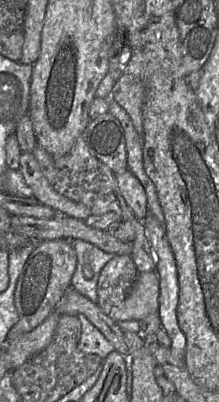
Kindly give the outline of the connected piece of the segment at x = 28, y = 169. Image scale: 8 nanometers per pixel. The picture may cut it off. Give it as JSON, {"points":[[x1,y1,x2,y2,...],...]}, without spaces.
{"points":[[21,152,20,171,27,185,33,190,34,197,41,203,53,208,59,214,64,214,83,222,91,215,87,206,70,200,59,194,52,187,40,170,38,161,32,152]]}

